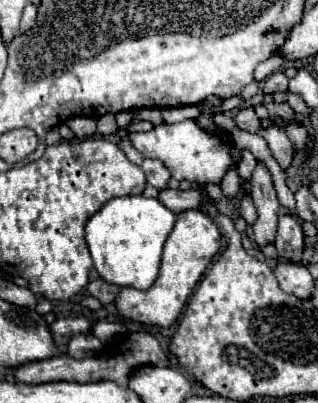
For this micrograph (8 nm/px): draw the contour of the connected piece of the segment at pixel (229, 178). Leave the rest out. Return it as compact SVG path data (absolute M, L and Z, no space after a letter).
M231 167L231 169L227 171L227 175L223 177L221 189L223 189L223 195L225 195L225 197L229 197L229 199L231 199L231 197L237 197L237 193L239 193L239 189L241 189L241 179L239 179L235 167Z

